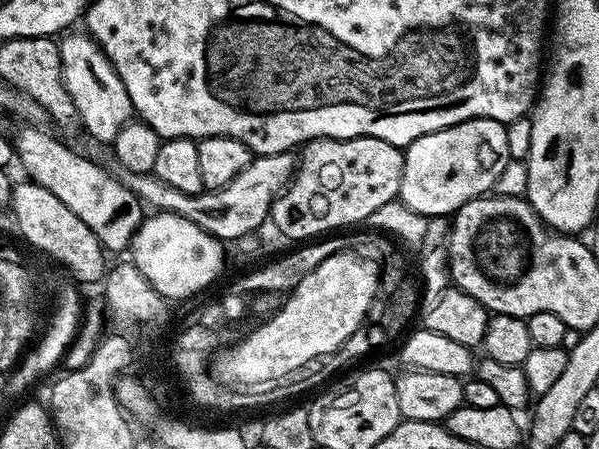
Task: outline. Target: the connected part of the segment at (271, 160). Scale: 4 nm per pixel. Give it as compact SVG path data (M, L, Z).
M284 151L283 153L275 153L274 155L259 155L254 157L251 162L247 165L247 169L243 169L243 173L239 173L239 177L235 177L235 181L231 181L227 186L220 187L217 191L200 191L198 195L187 195L185 193L179 193L177 189L171 189L169 185L163 185L161 181L159 181L154 175L151 173L148 175L130 175L126 174L124 176L123 182L137 195L137 198L141 201L142 204L148 205L150 203L151 208L156 209L158 212L160 211L170 211L173 214L178 214L179 217L185 217L188 221L193 221L195 225L199 225L199 228L206 231L207 234L213 235L215 238L220 239L222 241L234 241L243 237L244 234L251 234L253 232L260 232L260 227L267 223L267 220L270 218L273 203L277 199L278 195L281 194L282 191L285 190L286 187L289 186L290 178L295 170L295 155L293 151Z

